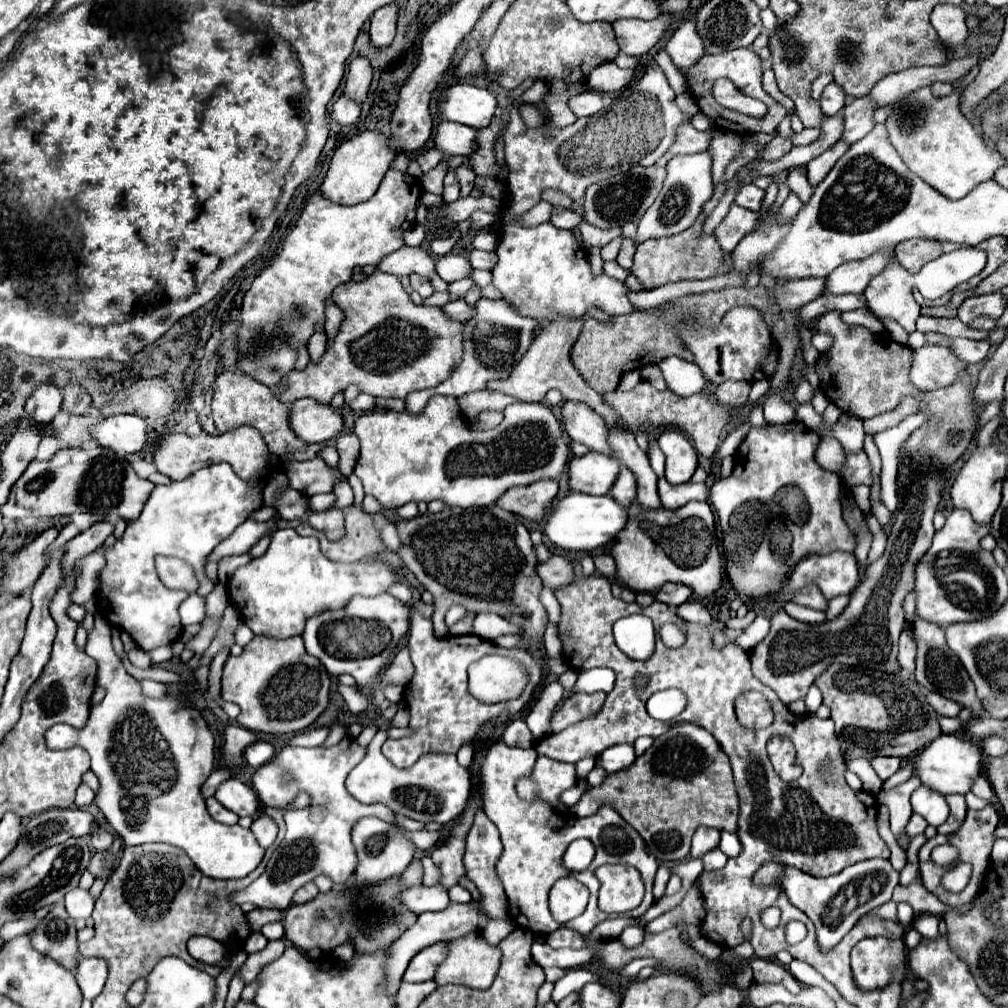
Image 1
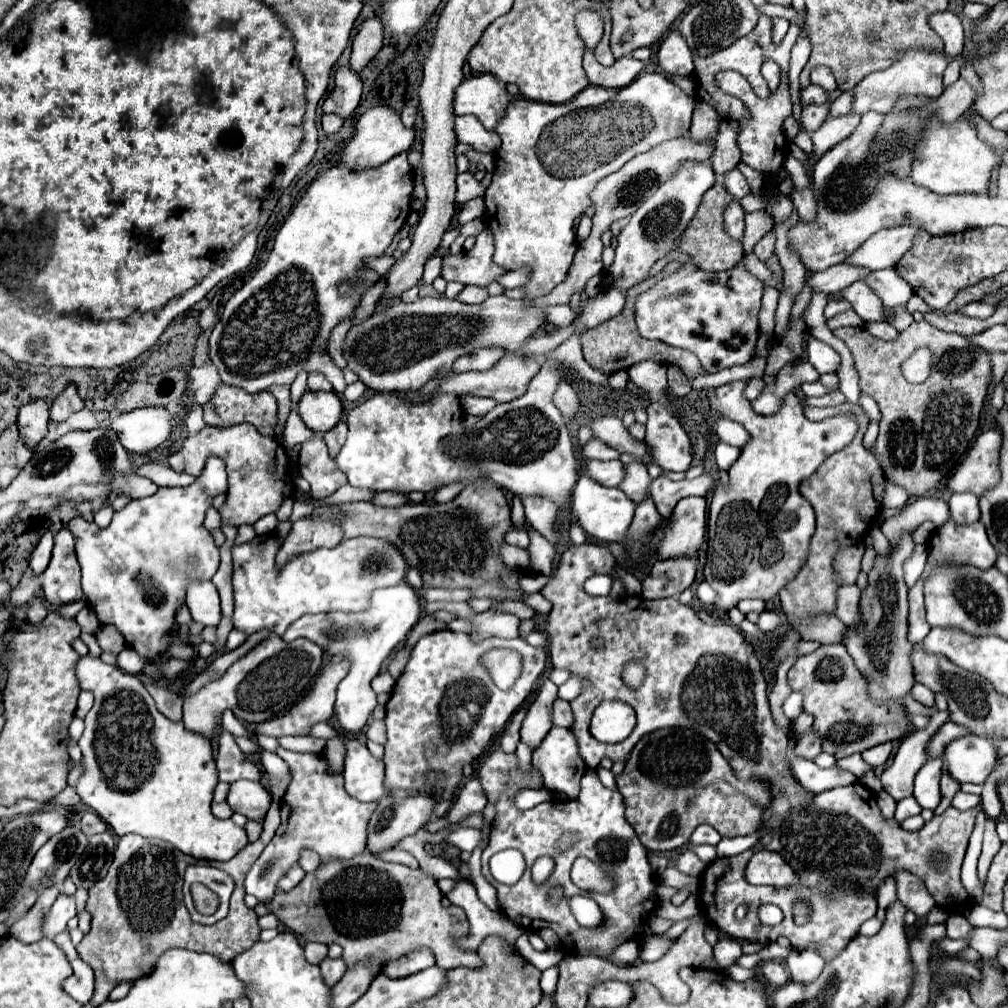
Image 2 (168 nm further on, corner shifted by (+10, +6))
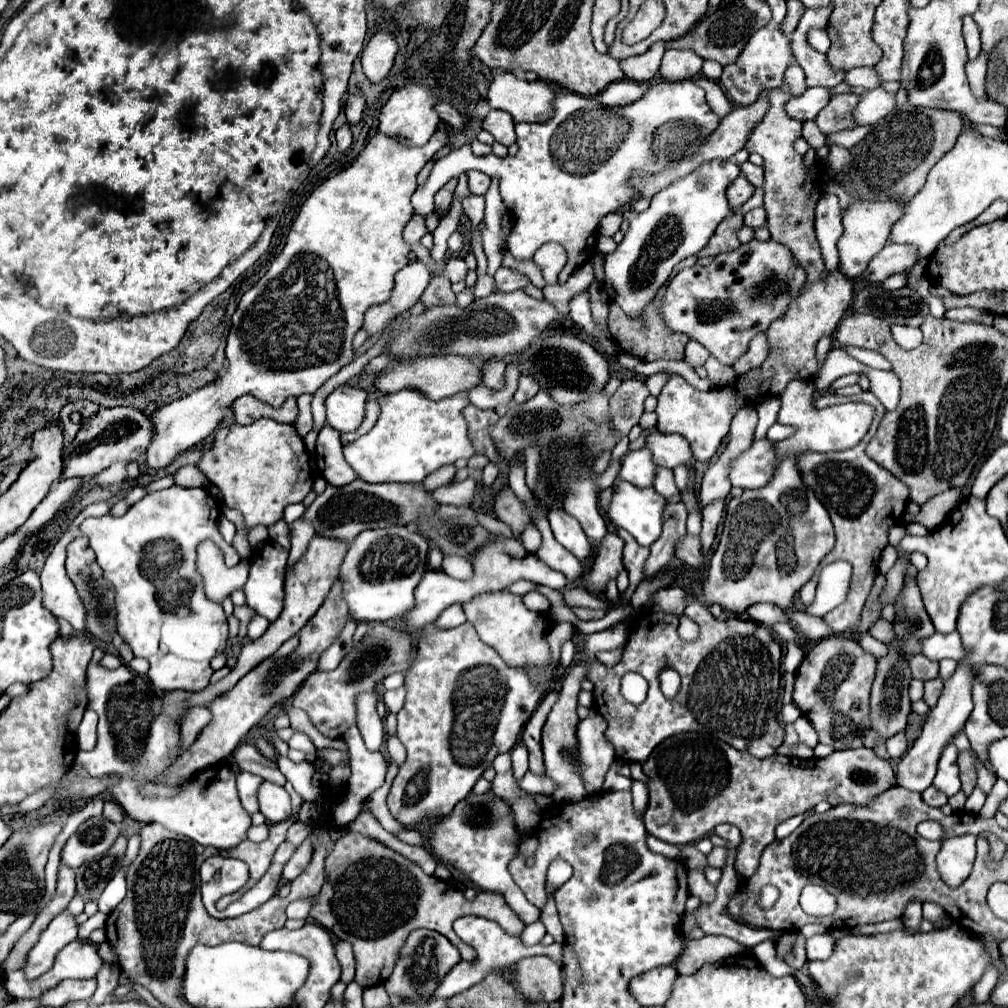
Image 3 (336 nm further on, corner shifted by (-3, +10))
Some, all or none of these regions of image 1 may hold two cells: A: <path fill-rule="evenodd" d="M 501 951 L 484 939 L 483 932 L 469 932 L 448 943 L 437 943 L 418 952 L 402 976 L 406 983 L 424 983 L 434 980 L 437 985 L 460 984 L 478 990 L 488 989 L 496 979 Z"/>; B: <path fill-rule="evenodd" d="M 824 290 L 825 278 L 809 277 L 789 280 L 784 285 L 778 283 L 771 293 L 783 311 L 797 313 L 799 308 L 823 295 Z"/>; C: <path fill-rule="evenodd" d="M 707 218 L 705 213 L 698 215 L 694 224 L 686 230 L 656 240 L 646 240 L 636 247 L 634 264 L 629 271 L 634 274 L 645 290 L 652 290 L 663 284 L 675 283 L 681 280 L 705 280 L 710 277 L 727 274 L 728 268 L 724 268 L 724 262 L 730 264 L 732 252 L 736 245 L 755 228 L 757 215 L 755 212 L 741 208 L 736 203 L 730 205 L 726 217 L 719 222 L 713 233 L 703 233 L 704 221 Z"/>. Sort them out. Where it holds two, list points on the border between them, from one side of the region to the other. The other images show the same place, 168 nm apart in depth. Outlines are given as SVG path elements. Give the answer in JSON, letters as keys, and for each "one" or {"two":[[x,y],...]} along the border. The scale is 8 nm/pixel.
{"A":{"two":[[447,943],[446,956],[436,967],[433,979]]},"B":"one","C":{"two":[[713,233],[720,247],[726,252],[731,252]]}}

